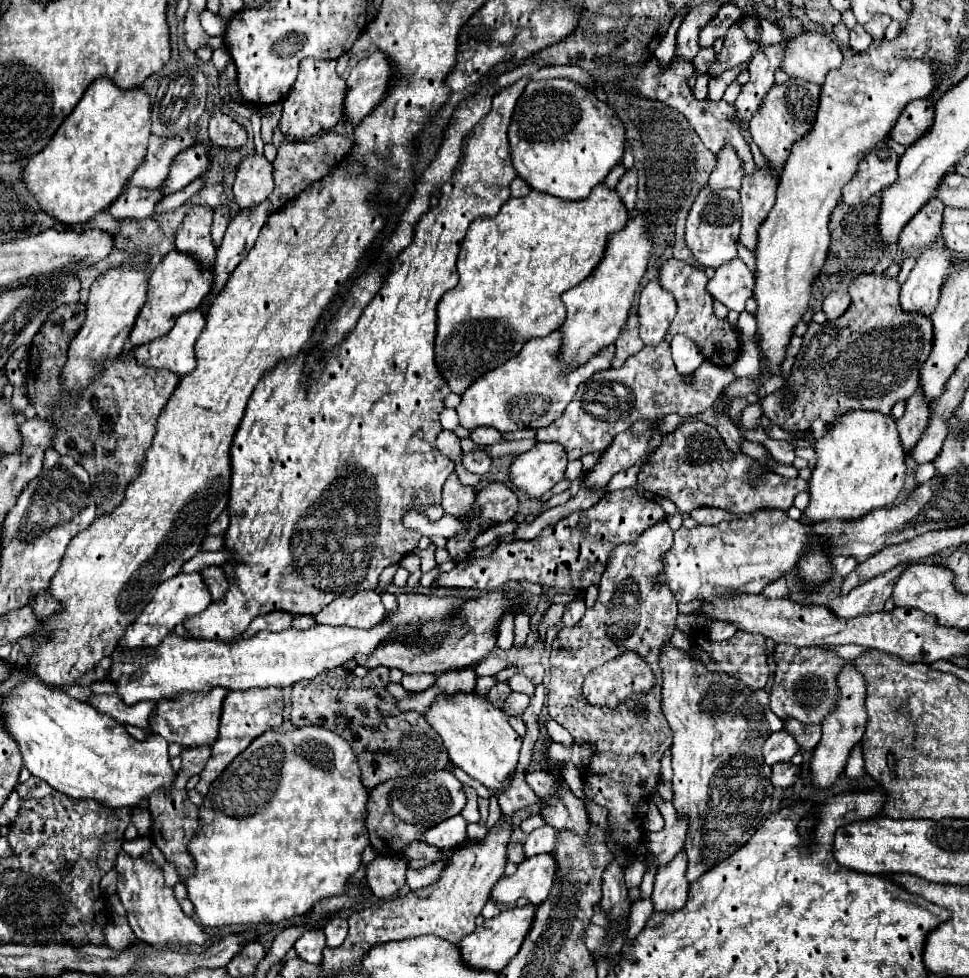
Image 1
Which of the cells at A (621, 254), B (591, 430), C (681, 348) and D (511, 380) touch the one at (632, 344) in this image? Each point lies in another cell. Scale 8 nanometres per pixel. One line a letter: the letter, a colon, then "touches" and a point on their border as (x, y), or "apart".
A: touches (623, 327)
B: touches (626, 359)
C: apart
D: touches (614, 354)

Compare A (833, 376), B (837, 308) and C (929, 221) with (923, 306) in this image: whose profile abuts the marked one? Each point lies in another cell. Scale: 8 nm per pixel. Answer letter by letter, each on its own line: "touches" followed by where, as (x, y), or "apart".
A: touches (909, 311)
B: apart
C: touches (928, 246)

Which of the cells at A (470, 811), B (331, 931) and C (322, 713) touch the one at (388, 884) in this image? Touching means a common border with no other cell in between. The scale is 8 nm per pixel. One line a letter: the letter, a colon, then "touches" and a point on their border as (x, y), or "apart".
A: apart
B: apart
C: apart

